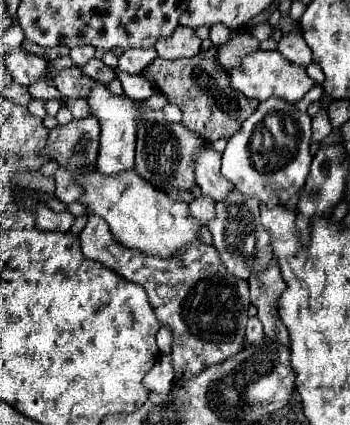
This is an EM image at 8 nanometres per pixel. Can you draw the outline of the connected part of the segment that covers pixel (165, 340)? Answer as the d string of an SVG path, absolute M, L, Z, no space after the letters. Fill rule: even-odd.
M160 325L160 331L158 331L158 347L160 351L166 355L170 353L170 343L172 343L172 335L170 335L170 329L166 325Z

